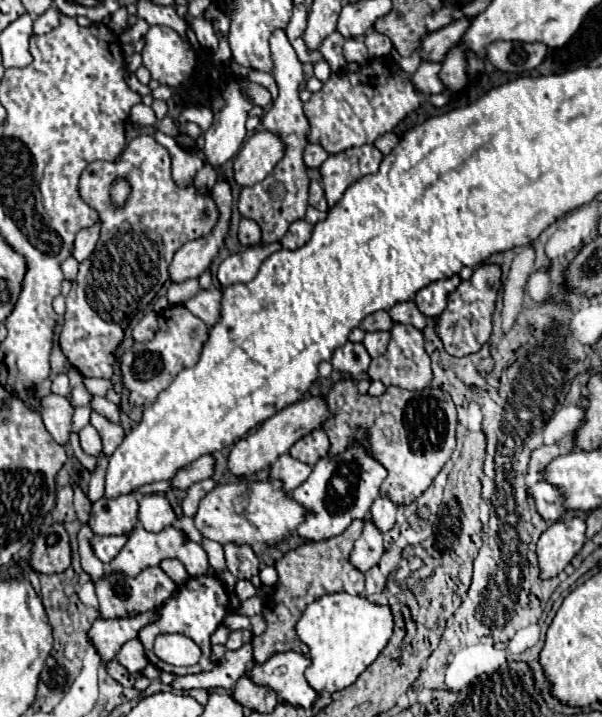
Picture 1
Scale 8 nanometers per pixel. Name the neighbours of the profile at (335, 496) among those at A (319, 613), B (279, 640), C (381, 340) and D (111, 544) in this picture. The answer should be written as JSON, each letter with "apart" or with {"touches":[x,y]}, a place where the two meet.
{"A":"apart","B":{"touches":[337,534]},"C":"apart","D":"apart"}

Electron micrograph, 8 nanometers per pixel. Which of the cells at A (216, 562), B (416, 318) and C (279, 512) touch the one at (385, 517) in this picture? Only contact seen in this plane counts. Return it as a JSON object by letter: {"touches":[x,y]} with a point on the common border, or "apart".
{"A":"apart","B":"apart","C":"apart"}

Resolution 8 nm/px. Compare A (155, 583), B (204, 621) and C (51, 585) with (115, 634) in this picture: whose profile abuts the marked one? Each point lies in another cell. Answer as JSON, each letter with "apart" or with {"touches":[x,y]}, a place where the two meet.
{"A":{"touches":[127,616]},"B":{"touches":[147,624]},"C":{"touches":[90,627]}}

